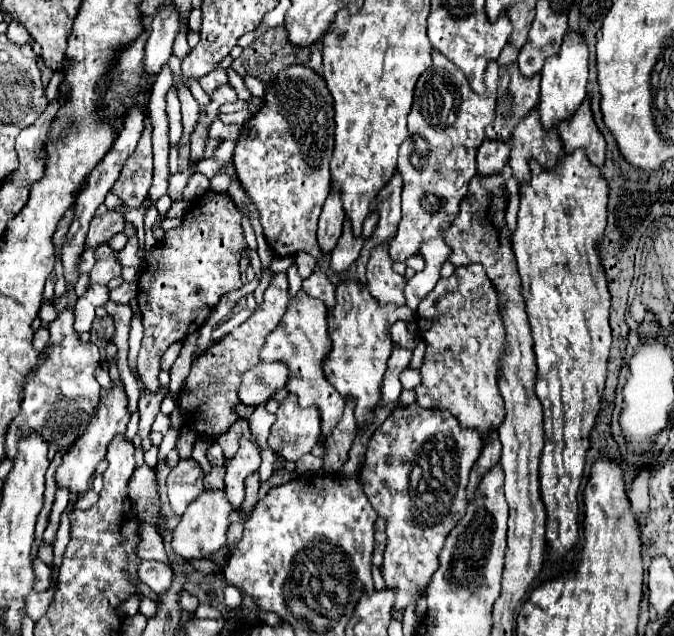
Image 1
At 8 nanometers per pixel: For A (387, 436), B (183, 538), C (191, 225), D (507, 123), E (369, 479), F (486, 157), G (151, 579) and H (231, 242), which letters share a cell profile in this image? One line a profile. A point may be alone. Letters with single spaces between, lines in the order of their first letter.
A E
B
C H
D
F
G

